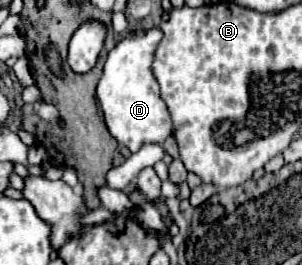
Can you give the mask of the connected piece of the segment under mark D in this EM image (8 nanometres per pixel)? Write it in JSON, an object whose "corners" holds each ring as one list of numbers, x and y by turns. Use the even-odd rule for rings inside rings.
{"corners":[[160,28,130,32,108,52,102,78,96,87,97,99,110,134,130,152,138,152,146,142,162,144,172,134,172,120,152,74,152,60,160,40]]}

